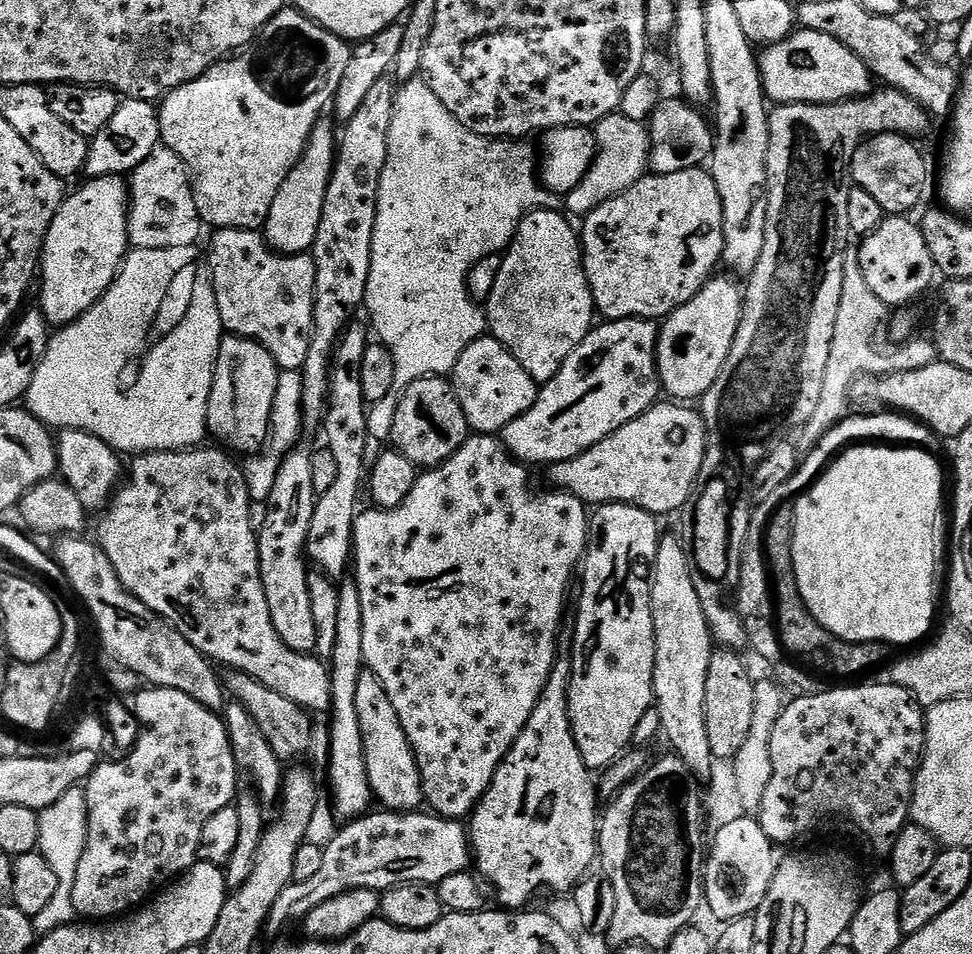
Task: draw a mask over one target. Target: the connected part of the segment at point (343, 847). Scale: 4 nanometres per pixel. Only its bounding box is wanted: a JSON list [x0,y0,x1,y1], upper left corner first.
[263,810,474,936]

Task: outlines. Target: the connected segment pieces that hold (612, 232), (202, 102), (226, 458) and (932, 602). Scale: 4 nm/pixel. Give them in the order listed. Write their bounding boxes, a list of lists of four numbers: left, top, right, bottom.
[[578,167,724,321],[158,10,352,230],[95,446,332,713],[793,452,946,646]]

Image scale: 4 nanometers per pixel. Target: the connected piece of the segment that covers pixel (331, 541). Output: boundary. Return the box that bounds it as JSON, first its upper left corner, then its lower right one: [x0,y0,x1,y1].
[306,322,370,578]

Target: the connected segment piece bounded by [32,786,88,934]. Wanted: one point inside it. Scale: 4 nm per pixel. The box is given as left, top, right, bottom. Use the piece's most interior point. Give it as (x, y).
(63, 827)

